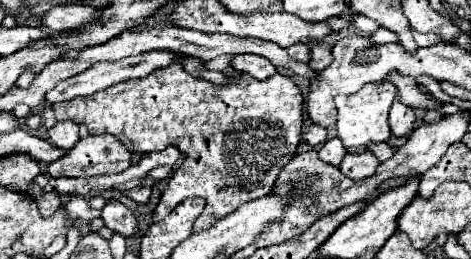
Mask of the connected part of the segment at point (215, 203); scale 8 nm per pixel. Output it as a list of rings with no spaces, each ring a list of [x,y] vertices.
[[[173,63],[167,69],[159,69],[143,79],[121,81],[119,85],[107,87],[99,93],[87,97],[75,97],[71,101],[63,101],[53,105],[57,121],[73,121],[77,125],[85,125],[89,135],[115,135],[131,153],[151,153],[163,151],[169,145],[179,147],[185,160],[170,177],[161,201],[153,213],[153,221],[161,221],[167,213],[171,213],[179,203],[187,198],[199,197],[206,201],[203,213],[193,224],[193,232],[209,229],[227,213],[235,211],[241,203],[259,199],[271,193],[279,169],[297,155],[297,147],[301,143],[301,125],[303,125],[303,95],[297,85],[275,73],[265,81],[257,81],[251,75],[243,73],[241,77],[231,77],[227,85],[213,85],[209,81],[193,79],[181,63]]]

